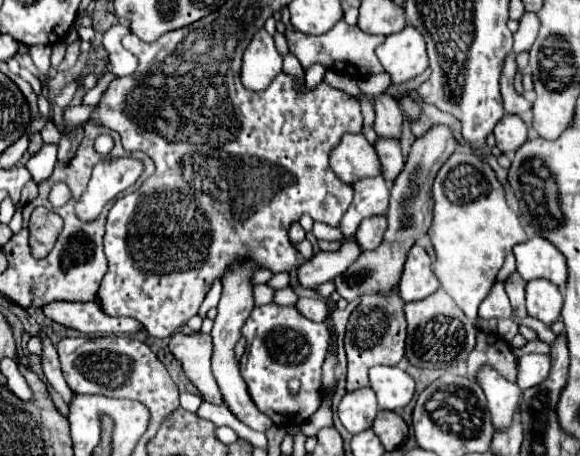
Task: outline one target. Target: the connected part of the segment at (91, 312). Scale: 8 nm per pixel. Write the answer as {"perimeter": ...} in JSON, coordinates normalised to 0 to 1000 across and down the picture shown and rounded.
{"perimeter":[[[90,660],[76,669],[76,691],[110,717],[141,726],[141,730],[231,730],[245,721],[238,704],[221,695],[186,695],[176,686],[166,660],[155,664],[121,664],[121,660]]]}

